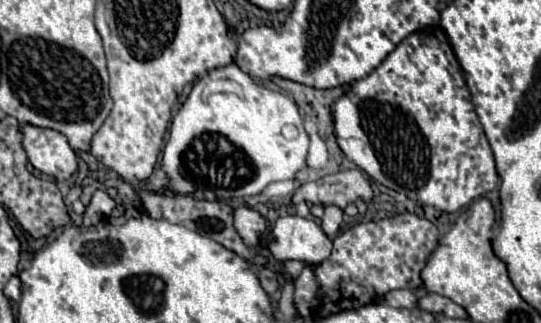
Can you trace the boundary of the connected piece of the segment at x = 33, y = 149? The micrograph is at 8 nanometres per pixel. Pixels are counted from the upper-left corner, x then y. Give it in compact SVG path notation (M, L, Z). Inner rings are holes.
M22 124L22 144L28 154L28 162L36 170L58 178L58 182L70 178L78 168L76 154L66 136L56 130Z

